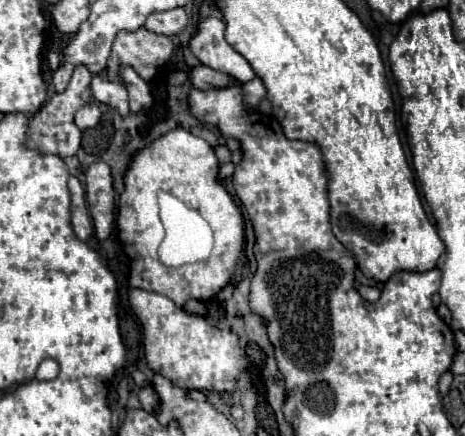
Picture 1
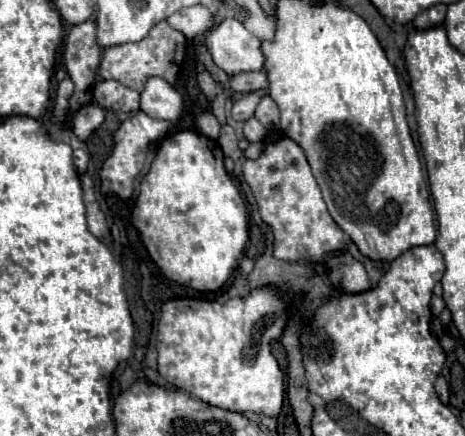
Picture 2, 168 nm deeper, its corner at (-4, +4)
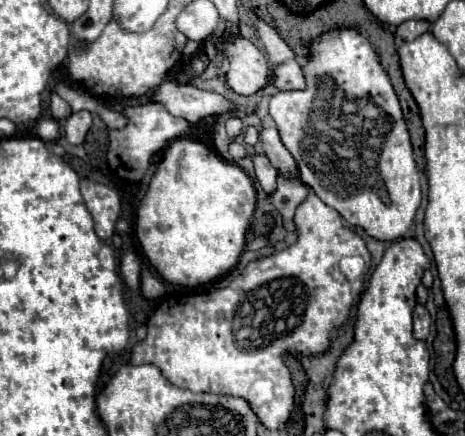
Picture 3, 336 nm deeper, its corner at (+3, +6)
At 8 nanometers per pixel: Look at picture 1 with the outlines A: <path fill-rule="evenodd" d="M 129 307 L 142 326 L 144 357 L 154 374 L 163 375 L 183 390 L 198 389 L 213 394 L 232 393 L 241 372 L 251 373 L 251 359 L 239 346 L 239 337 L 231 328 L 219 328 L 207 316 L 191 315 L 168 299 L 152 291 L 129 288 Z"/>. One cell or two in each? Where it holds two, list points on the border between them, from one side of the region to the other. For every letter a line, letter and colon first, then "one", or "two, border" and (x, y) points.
A: one

